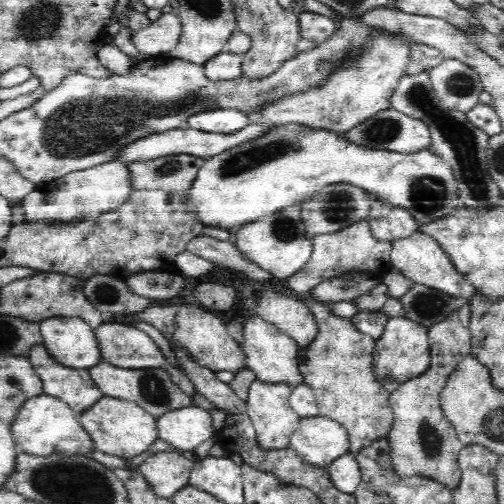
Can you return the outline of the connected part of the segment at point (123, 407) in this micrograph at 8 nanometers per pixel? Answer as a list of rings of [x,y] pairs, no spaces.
[[[104,396],[78,417],[84,429],[91,434],[95,448],[111,455],[130,458],[148,450],[150,444],[158,438],[158,419],[135,402]]]

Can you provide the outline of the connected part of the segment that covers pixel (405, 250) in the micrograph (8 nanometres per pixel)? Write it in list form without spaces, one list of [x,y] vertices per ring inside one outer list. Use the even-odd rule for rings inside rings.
[[[417,232],[409,238],[392,241],[392,247],[390,268],[399,270],[400,274],[403,274],[415,283],[441,290],[456,298],[470,299],[477,293],[472,283],[468,282],[466,277],[456,270],[448,255],[444,253],[444,250],[441,250],[440,244],[431,236]]]

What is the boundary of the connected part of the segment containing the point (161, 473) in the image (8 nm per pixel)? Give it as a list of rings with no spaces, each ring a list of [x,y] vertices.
[[[159,452],[149,456],[137,468],[151,489],[160,498],[171,498],[189,484],[189,476],[195,462],[182,455],[182,452]]]

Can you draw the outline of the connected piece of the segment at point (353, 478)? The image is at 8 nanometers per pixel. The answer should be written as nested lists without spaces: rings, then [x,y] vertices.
[[[350,450],[335,458],[326,466],[326,469],[332,483],[338,490],[353,493],[360,484],[360,467],[355,455]]]

